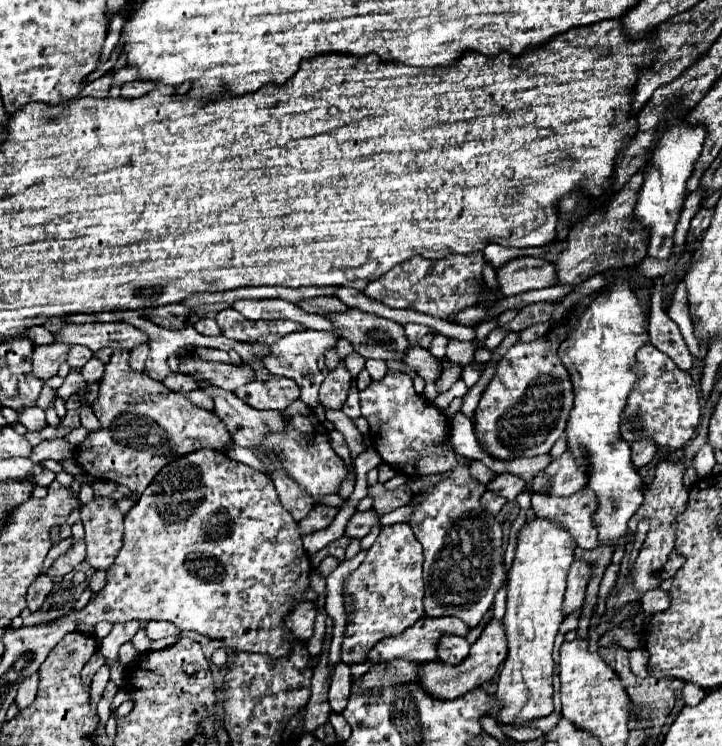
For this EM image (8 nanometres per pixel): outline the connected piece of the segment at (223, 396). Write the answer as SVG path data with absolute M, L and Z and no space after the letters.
M199 382L201 388L215 400L215 414L225 422L235 444L249 448L261 448L263 438L269 432L283 432L285 418L277 410L255 410L237 398L233 392L219 390L217 386L207 386Z

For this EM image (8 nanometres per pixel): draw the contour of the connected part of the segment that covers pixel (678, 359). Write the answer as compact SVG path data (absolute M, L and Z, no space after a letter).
M663 277L654 279L654 292L651 296L649 318L649 340L651 344L667 354L683 372L691 372L693 356L679 332L679 326L663 310Z

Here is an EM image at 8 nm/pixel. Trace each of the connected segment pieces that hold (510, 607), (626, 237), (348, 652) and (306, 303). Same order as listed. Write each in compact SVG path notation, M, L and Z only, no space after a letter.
M535 518L525 522L517 534L515 558L507 580L507 614L503 618L509 656L503 664L497 684L497 700L501 702L497 722L505 726L529 726L533 720L553 712L553 642L563 622L563 594L567 574L575 560L577 542L571 534L547 520Z
M643 170L637 172L615 196L613 200L607 204L609 208L605 208L605 212L591 212L587 218L583 218L581 222L577 222L571 232L569 232L569 240L567 240L567 250L563 250L559 254L559 258L555 260L557 266L557 274L559 274L559 284L581 284L587 278L601 274L605 270L615 270L615 268L627 268L627 266L635 266L639 264L639 260L643 260L647 256L647 234L645 234L645 226L635 222L633 218L633 210L637 204L637 194L643 186Z
M393 524L393 526L383 526L379 538L375 540L375 544L369 548L367 558L363 560L363 564L351 572L345 582L343 582L343 596L349 596L353 602L353 612L349 614L347 620L347 630L343 636L343 644L341 644L341 660L345 664L359 664L365 662L369 658L369 650L381 642L383 638L389 636L397 636L401 632L405 632L407 628L411 628L419 618L423 618L423 574L421 574L421 566L423 566L423 550L419 546L419 540L415 538L411 526L403 524Z
M319 296L319 298L307 298L307 300L301 300L297 302L301 306L301 310L305 312L315 312L315 314L321 314L321 316L327 316L331 312L337 312L337 314L343 314L347 312L347 306L335 298L335 296Z

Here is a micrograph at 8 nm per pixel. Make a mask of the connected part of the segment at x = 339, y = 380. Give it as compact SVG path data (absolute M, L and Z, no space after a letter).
M341 360L339 366L333 372L329 372L321 384L321 392L319 392L321 404L325 408L339 410L343 406L343 402L347 400L349 386L351 386L351 374Z

